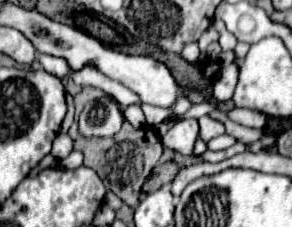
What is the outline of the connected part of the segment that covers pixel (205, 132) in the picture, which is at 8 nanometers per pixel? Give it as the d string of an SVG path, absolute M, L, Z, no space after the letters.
M208 115L200 117L198 120L200 137L211 140L212 138L225 133L225 127L222 123L211 119Z

